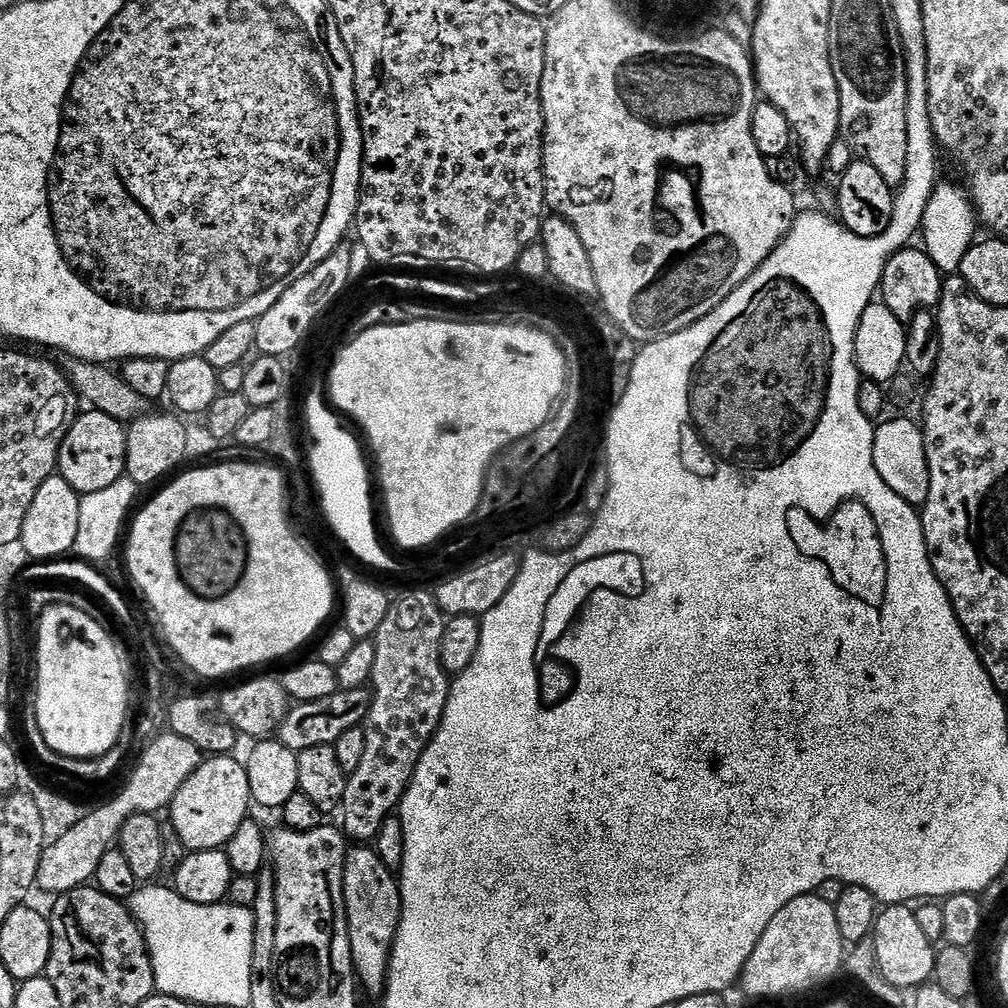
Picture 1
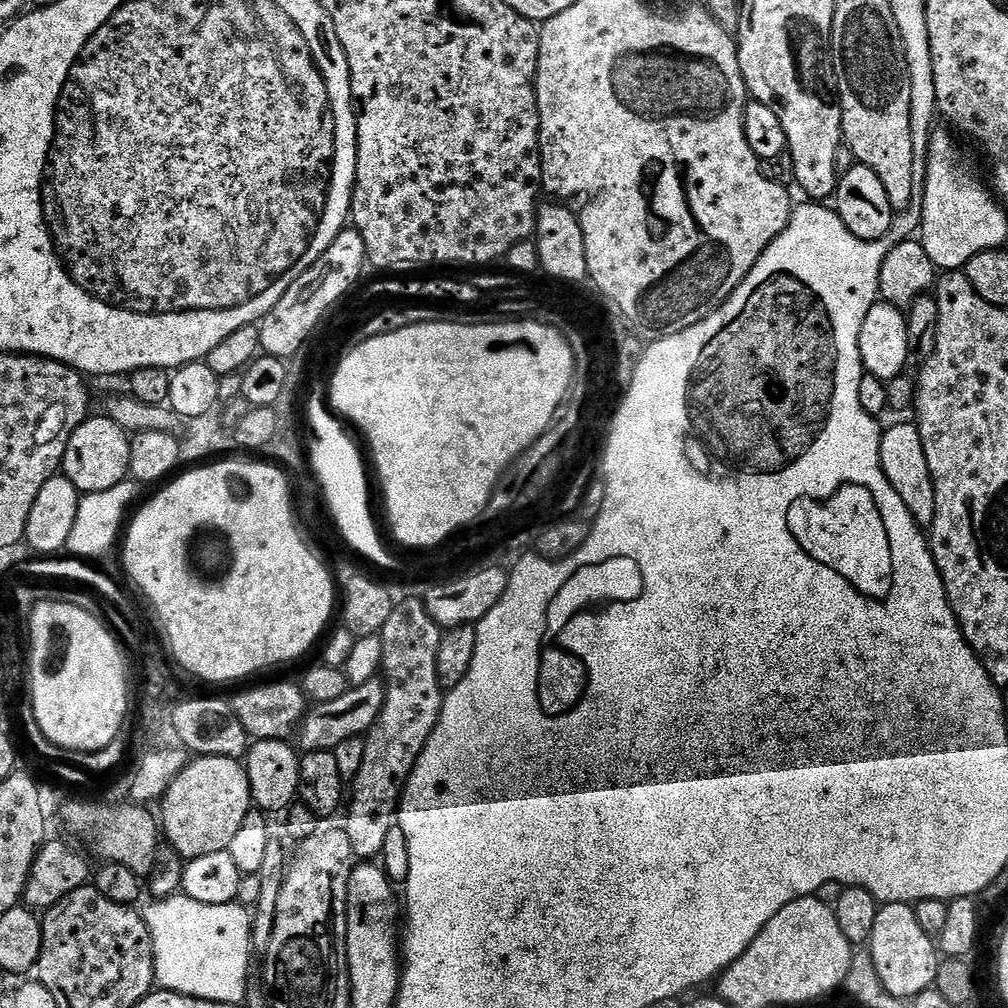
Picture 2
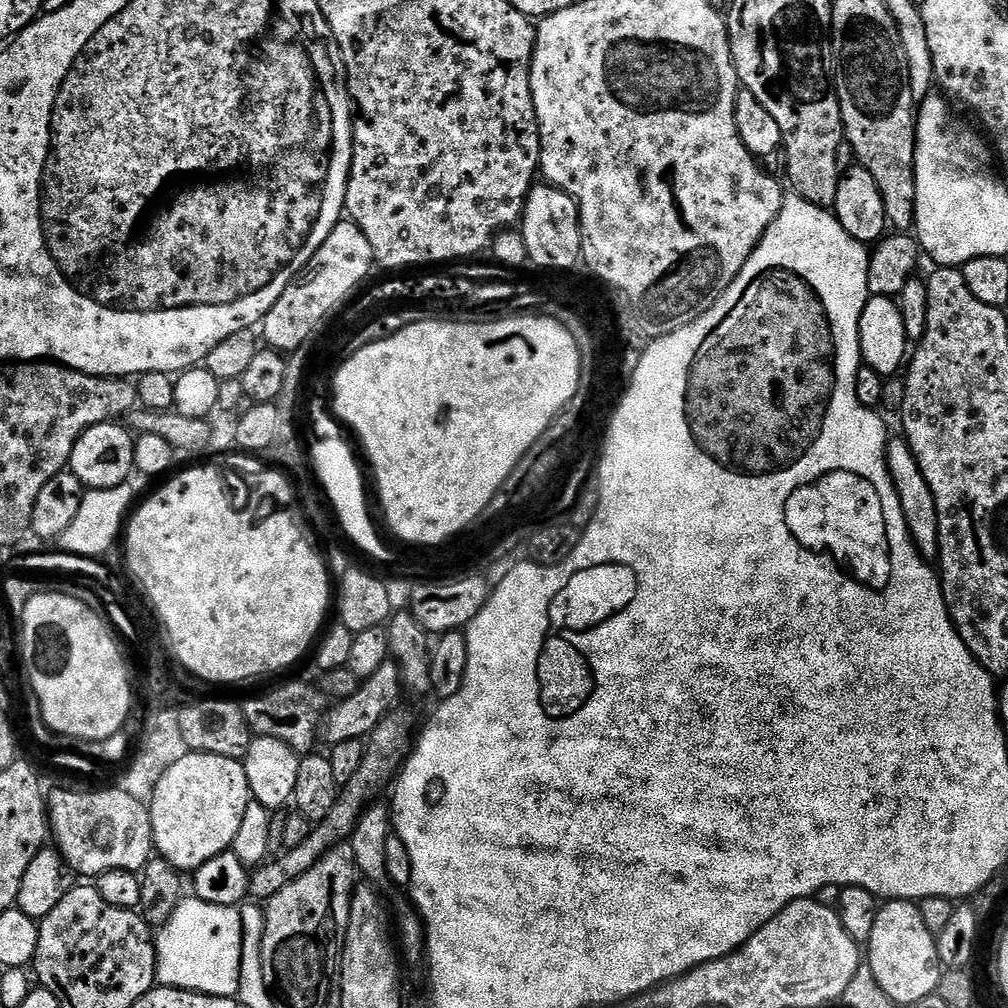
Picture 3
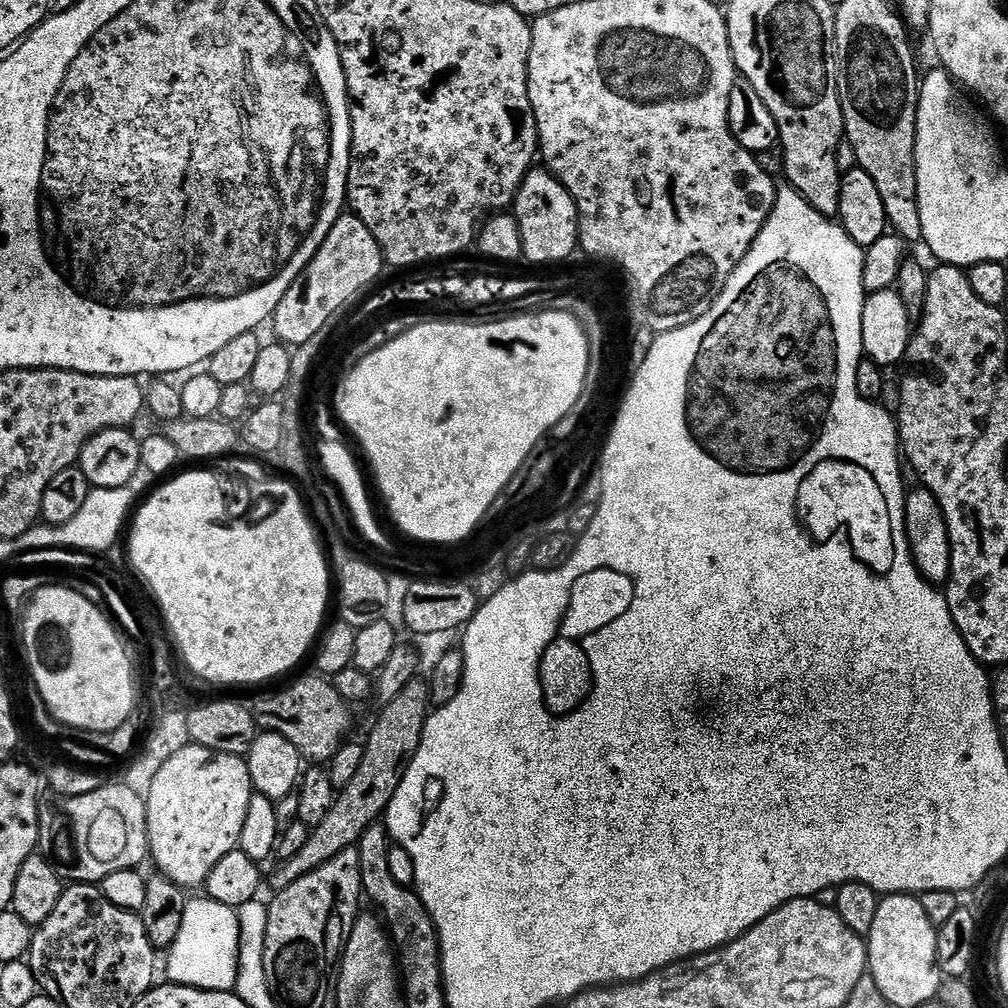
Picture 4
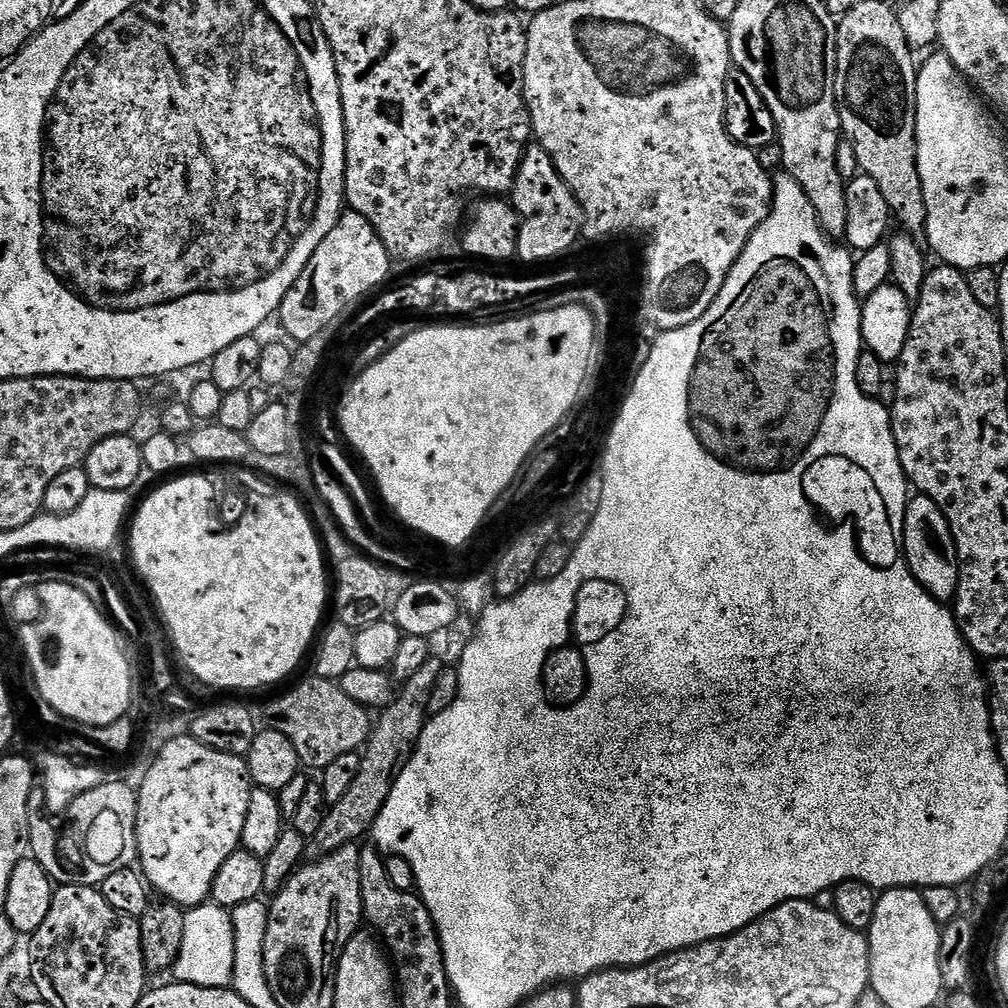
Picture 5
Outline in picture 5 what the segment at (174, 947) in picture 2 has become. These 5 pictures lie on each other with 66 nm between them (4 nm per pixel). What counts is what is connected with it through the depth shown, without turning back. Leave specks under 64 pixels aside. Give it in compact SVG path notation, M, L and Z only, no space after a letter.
M205 902L191 909L185 918L185 934L181 952L177 954L174 974L181 984L197 984L203 988L228 988L234 970L234 926L229 909Z

